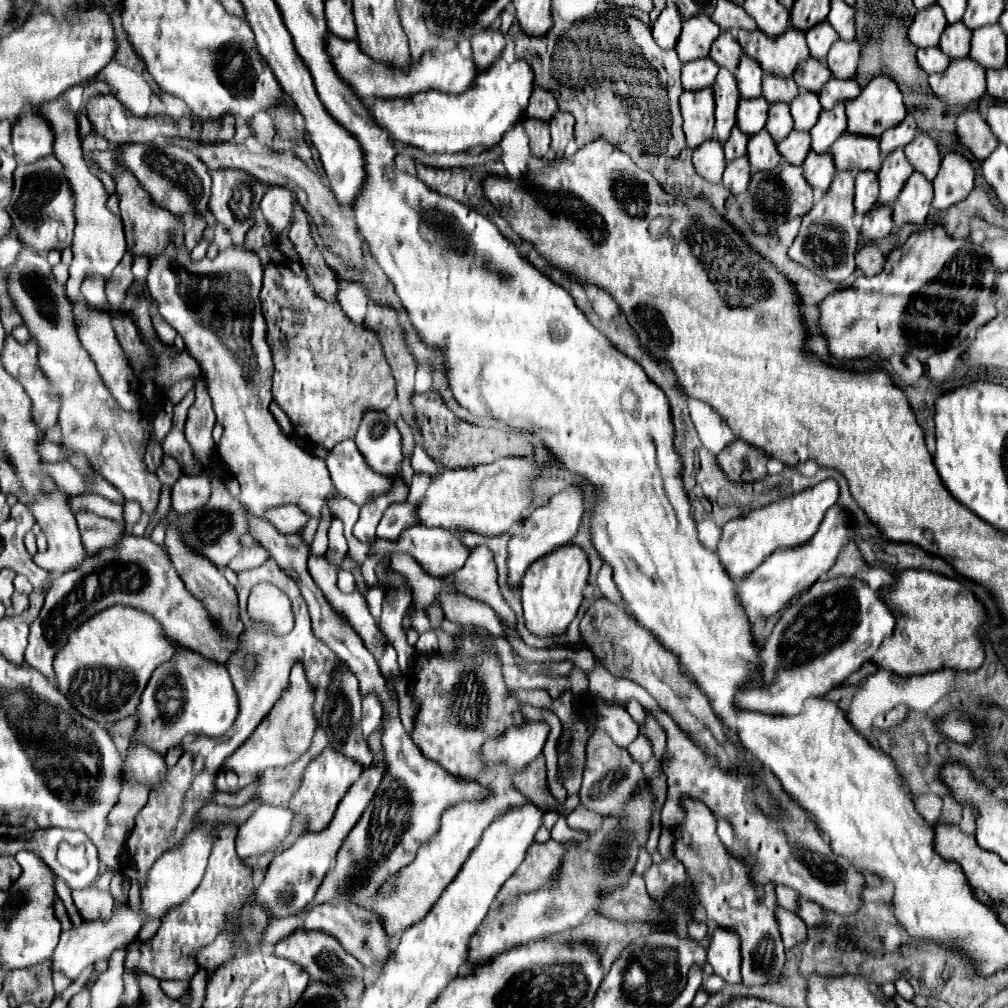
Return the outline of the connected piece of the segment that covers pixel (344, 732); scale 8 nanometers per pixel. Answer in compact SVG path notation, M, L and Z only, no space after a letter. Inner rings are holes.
M347 666L335 668L335 672L331 674L331 684L325 688L325 692L327 692L327 700L325 700L325 706L323 706L321 728L327 732L329 744L337 752L341 752L349 758L355 758L357 762L363 762L365 766L369 766L373 762L373 754L369 750L367 740L363 740L363 734L361 734L361 724L359 724L361 692L359 692L359 682L355 680L355 674Z

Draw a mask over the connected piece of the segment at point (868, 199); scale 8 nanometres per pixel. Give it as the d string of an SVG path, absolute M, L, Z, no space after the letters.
M855 172L855 212L865 214L879 198L879 180L875 172Z

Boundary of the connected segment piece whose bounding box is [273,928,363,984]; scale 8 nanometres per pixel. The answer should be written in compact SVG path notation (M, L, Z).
M299 928L293 934L289 934L283 940L279 940L275 944L273 952L277 956L289 958L289 960L293 960L297 964L303 964L313 980L323 980L323 982L333 980L337 984L337 982L343 982L347 978L355 978L355 976L361 978L363 976L363 966L351 954L347 954L343 950L339 940L327 936L327 932L307 932L305 928Z

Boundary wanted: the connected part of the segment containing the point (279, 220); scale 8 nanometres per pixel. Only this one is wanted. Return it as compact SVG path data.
M271 186L265 190L261 200L261 212L275 234L281 234L291 226L293 212L293 192L283 186Z

